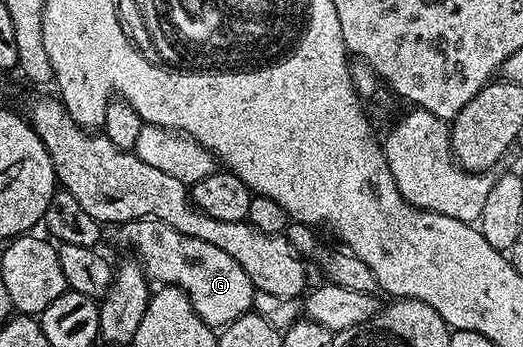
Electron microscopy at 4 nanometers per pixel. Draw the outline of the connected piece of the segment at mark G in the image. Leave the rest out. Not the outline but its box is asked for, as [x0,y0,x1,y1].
[118,220,254,330]

